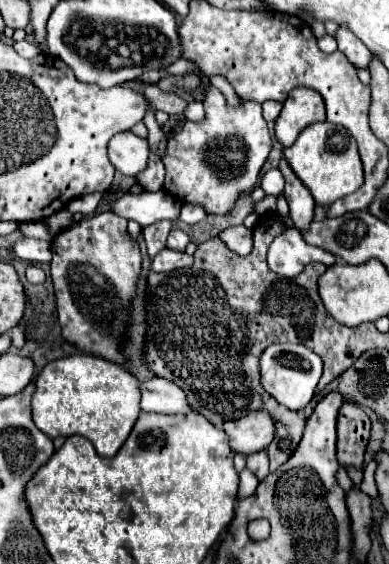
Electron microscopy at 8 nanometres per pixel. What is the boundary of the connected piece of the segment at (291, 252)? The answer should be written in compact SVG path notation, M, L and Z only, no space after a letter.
M287 229L281 235L277 235L267 253L269 269L277 275L283 275L285 279L297 277L303 271L303 267L309 265L311 261L329 267L337 263L337 257L331 255L329 251L309 247L297 229Z

